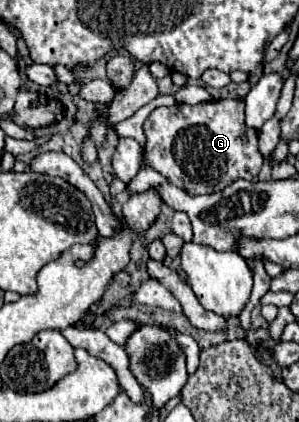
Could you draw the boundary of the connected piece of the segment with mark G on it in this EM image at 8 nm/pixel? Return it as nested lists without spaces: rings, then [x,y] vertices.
[[[217,99],[199,105],[173,105],[157,107],[147,117],[145,125],[145,157],[153,169],[157,169],[169,183],[185,189],[189,195],[223,191],[235,179],[255,179],[263,167],[263,155],[257,145],[257,129],[245,127],[245,105],[235,99]]]

